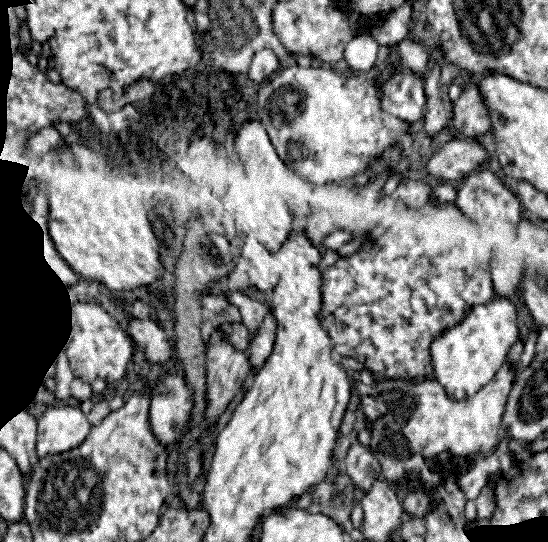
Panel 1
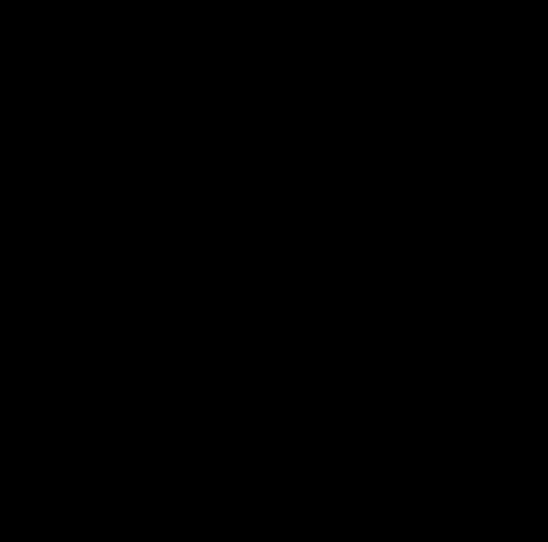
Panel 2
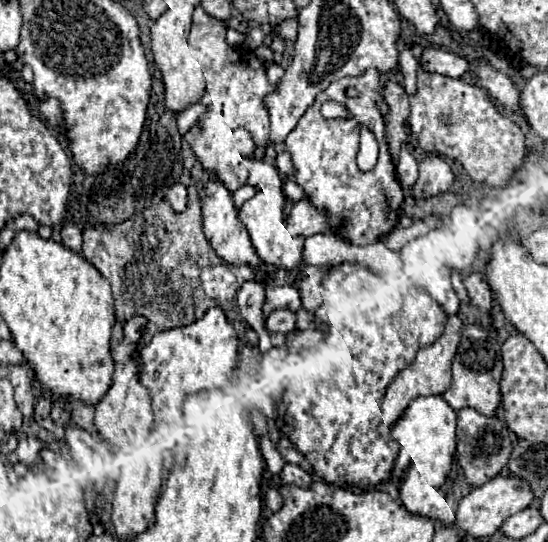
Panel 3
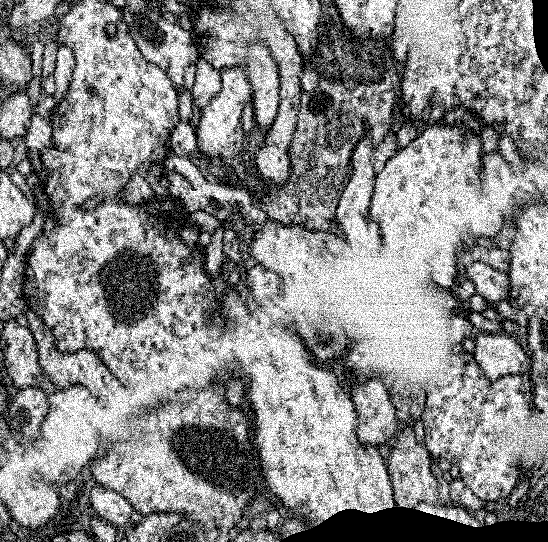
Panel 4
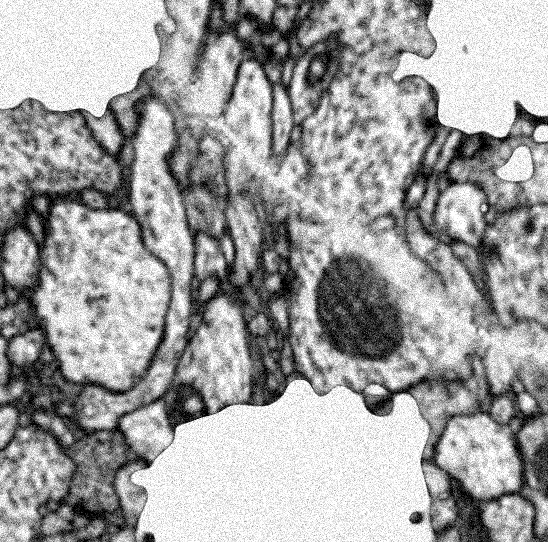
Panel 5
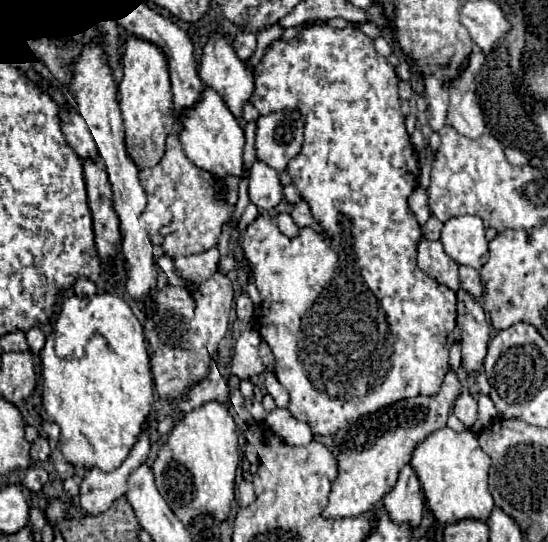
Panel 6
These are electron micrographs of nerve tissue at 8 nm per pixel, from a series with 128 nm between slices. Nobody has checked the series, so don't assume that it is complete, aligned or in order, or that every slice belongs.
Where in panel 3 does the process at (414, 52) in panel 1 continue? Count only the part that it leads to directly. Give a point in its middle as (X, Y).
(362, 207)

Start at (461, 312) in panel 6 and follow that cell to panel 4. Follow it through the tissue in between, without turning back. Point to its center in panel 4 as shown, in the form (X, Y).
(17, 344)

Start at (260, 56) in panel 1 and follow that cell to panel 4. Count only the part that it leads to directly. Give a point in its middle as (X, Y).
(208, 80)

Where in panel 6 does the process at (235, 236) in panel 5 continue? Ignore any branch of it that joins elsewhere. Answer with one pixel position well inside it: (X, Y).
(210, 321)

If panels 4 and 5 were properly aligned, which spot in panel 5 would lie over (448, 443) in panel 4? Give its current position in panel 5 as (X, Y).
(50, 498)

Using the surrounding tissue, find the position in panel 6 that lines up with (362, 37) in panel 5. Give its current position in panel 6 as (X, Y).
(329, 83)

